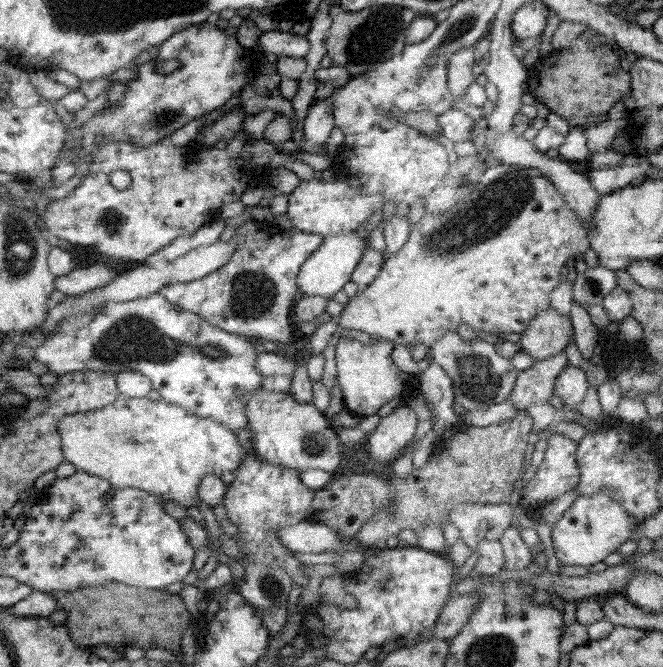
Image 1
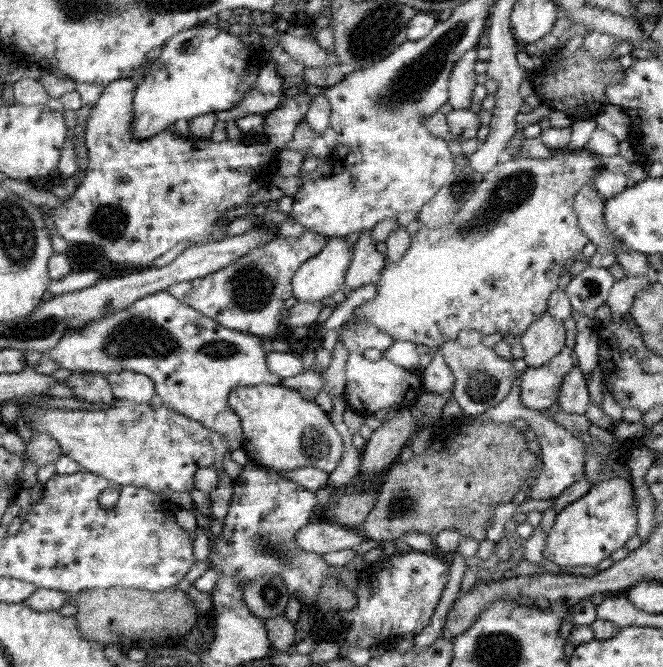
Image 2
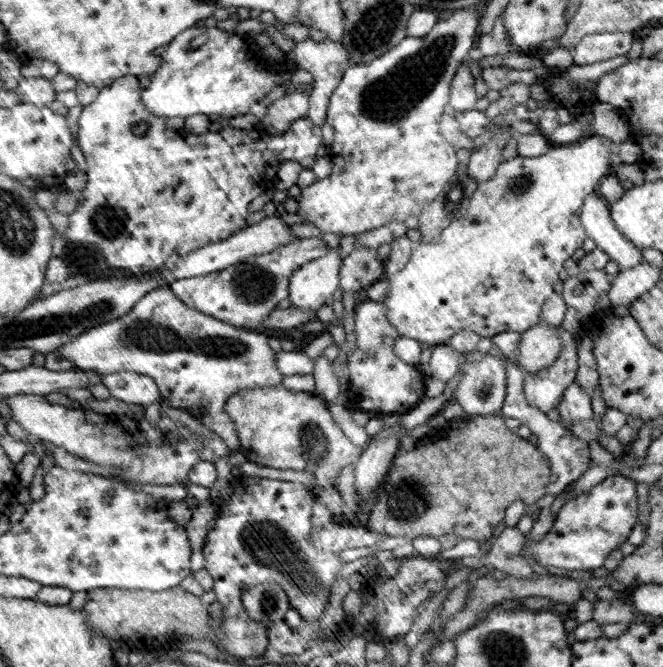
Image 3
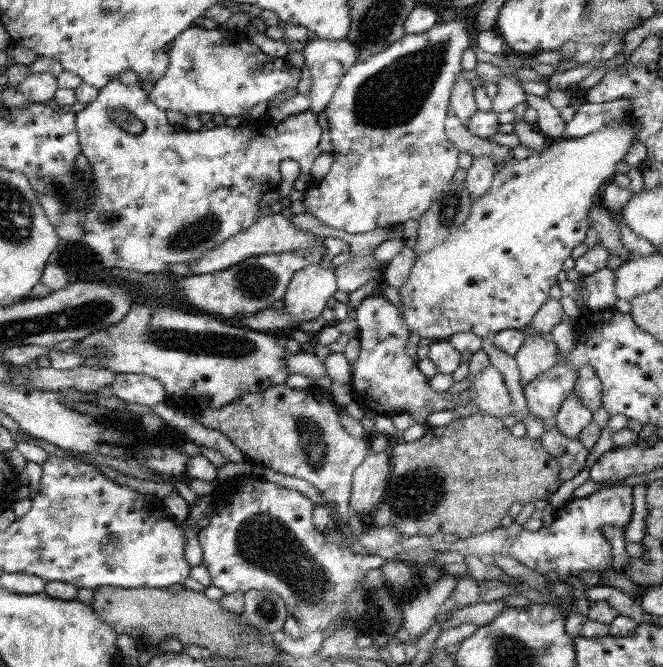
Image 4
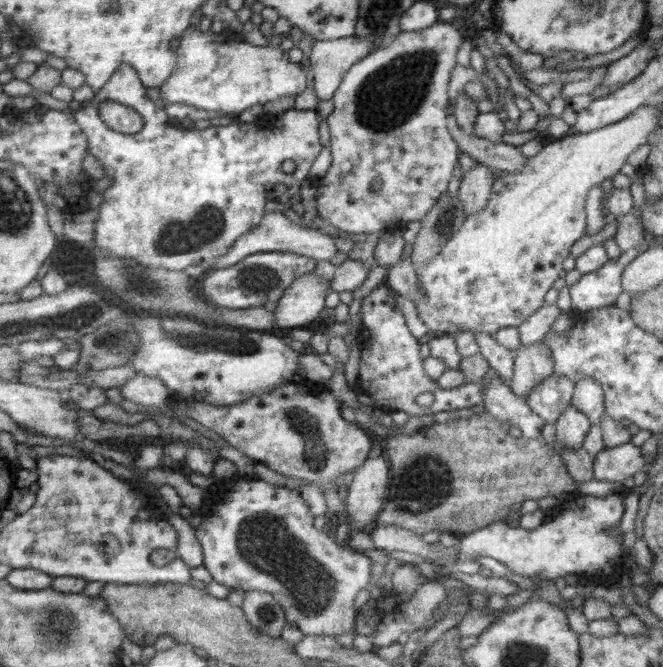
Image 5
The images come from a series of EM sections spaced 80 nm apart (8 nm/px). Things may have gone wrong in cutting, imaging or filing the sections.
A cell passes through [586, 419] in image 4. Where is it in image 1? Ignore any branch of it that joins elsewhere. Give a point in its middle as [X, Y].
[572, 385]

